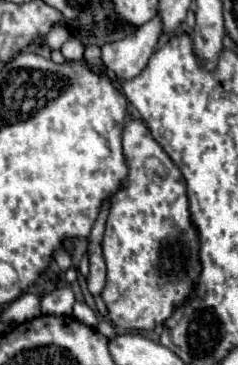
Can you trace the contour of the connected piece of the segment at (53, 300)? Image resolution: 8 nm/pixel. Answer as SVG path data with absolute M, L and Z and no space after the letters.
M60 287L42 299L42 313L46 313L46 315L72 315L74 301L76 301L74 291L70 287Z

